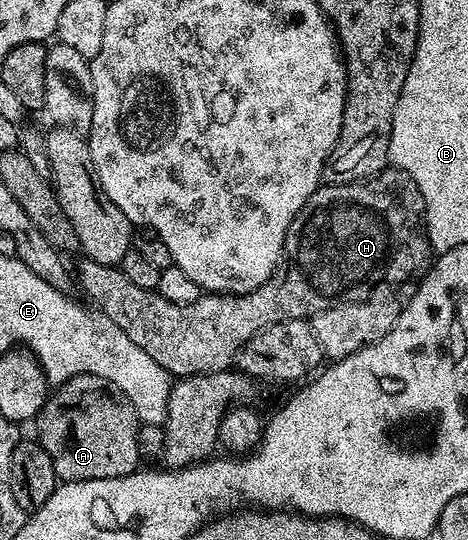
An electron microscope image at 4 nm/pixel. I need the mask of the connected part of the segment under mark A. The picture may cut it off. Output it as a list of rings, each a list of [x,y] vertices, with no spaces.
[[[82,373],[58,386],[49,396],[42,411],[36,417],[36,438],[45,447],[49,459],[53,462],[56,478],[60,482],[92,481],[93,479],[117,479],[140,468],[141,458],[137,451],[137,431],[140,427],[139,417],[133,403],[109,379],[97,375]]]

